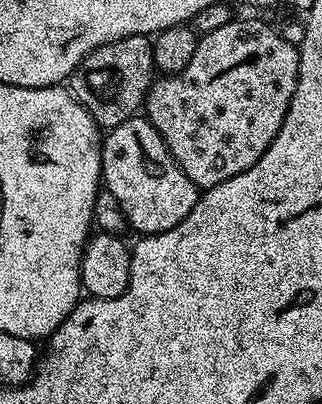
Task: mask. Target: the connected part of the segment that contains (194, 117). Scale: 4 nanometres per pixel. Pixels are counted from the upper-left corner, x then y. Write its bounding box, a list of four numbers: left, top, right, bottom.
[143,18,300,189]

